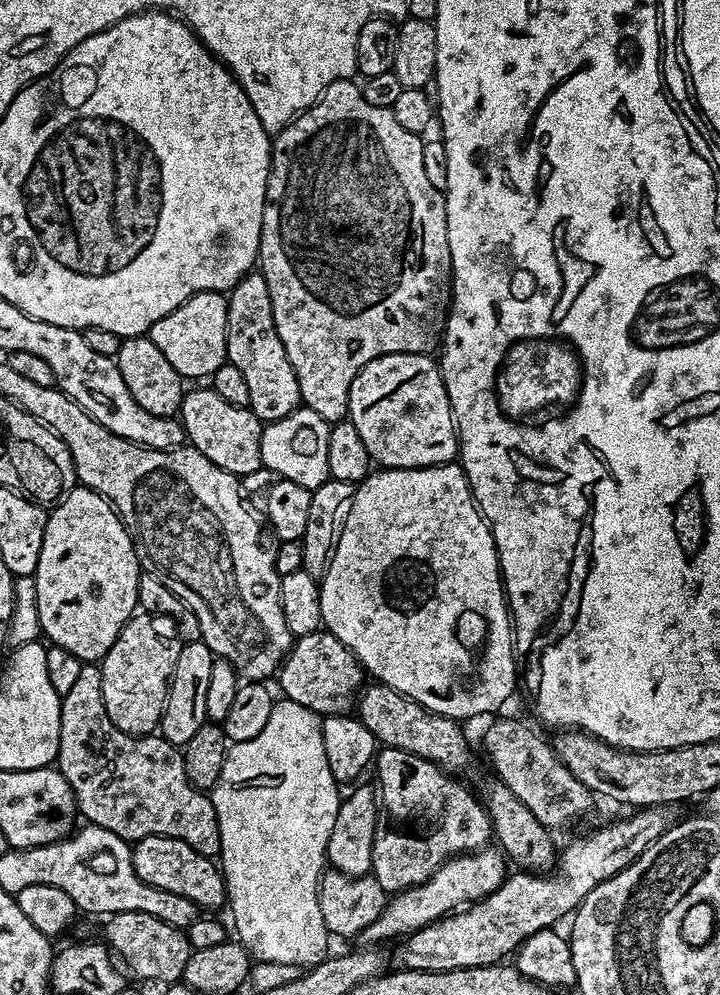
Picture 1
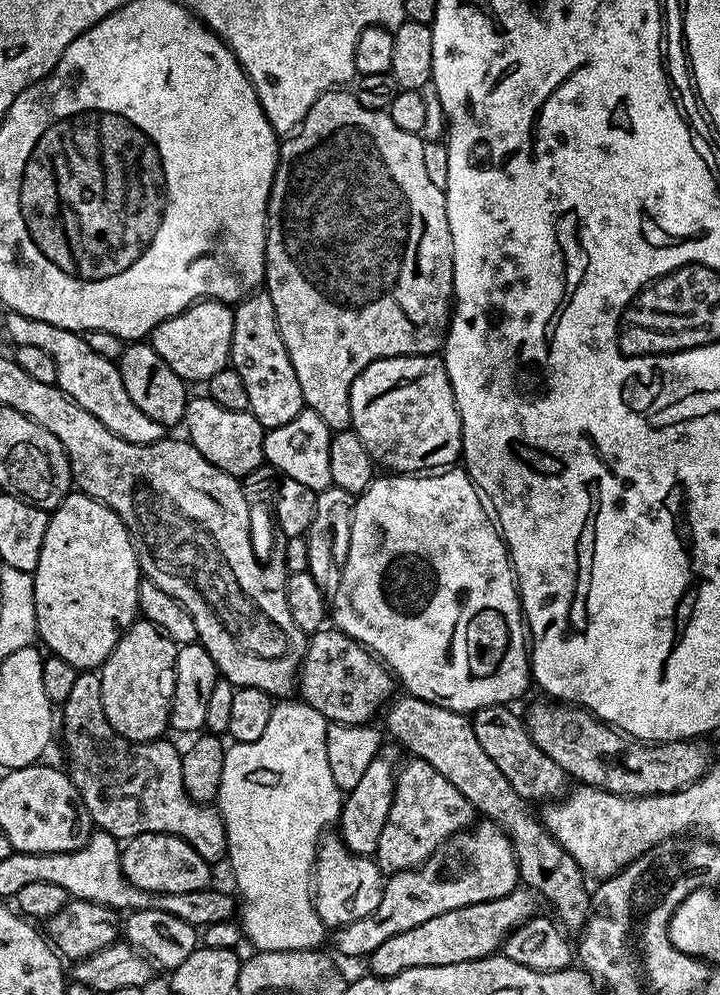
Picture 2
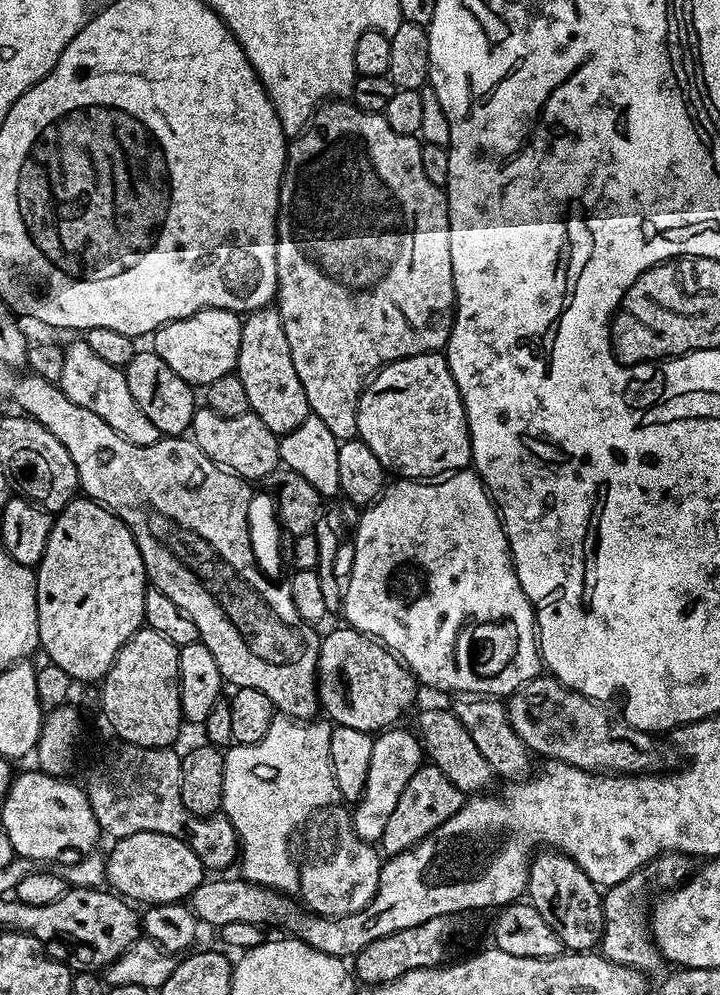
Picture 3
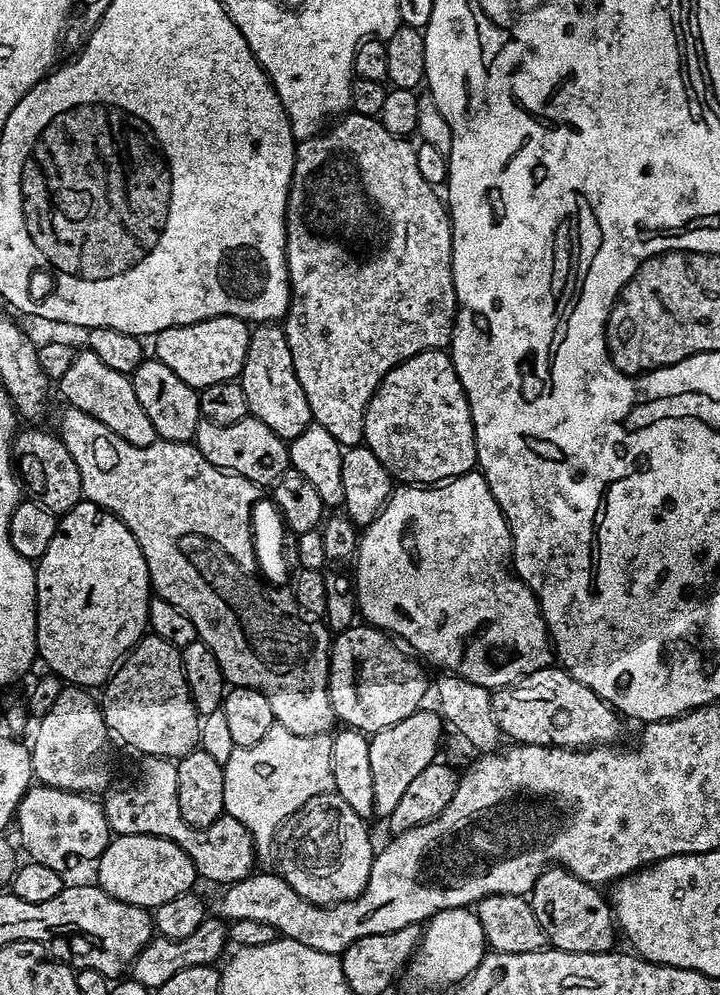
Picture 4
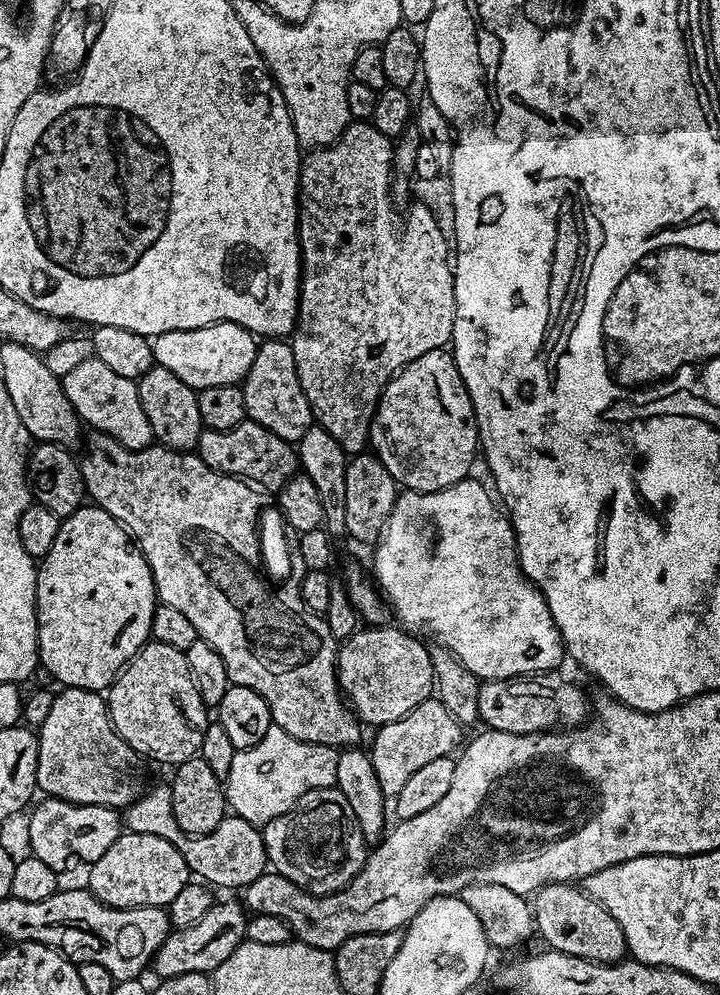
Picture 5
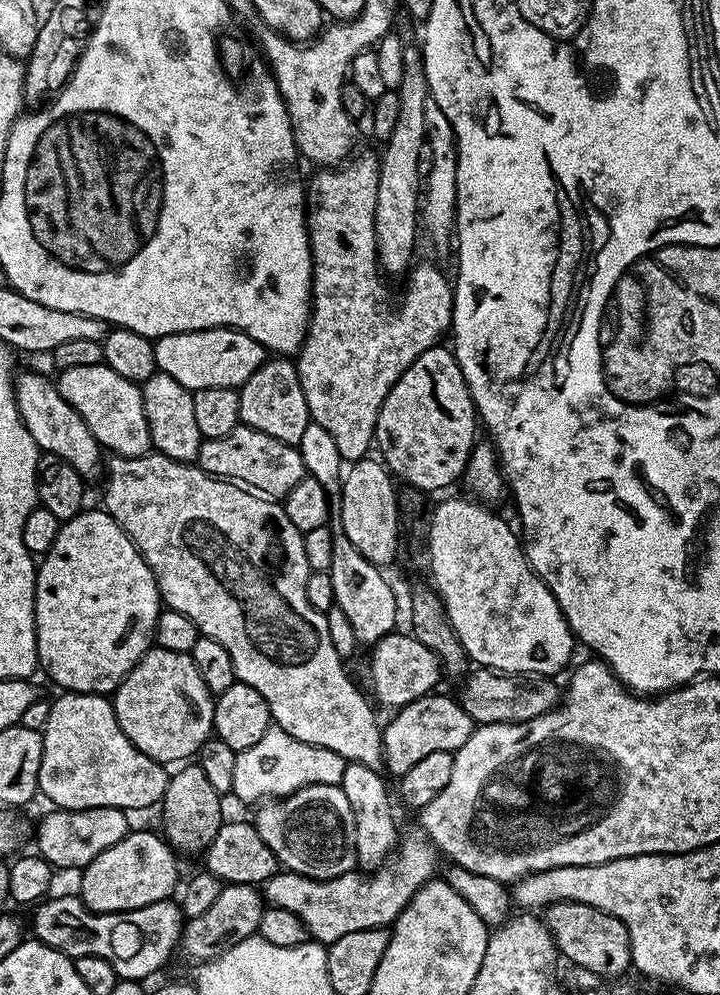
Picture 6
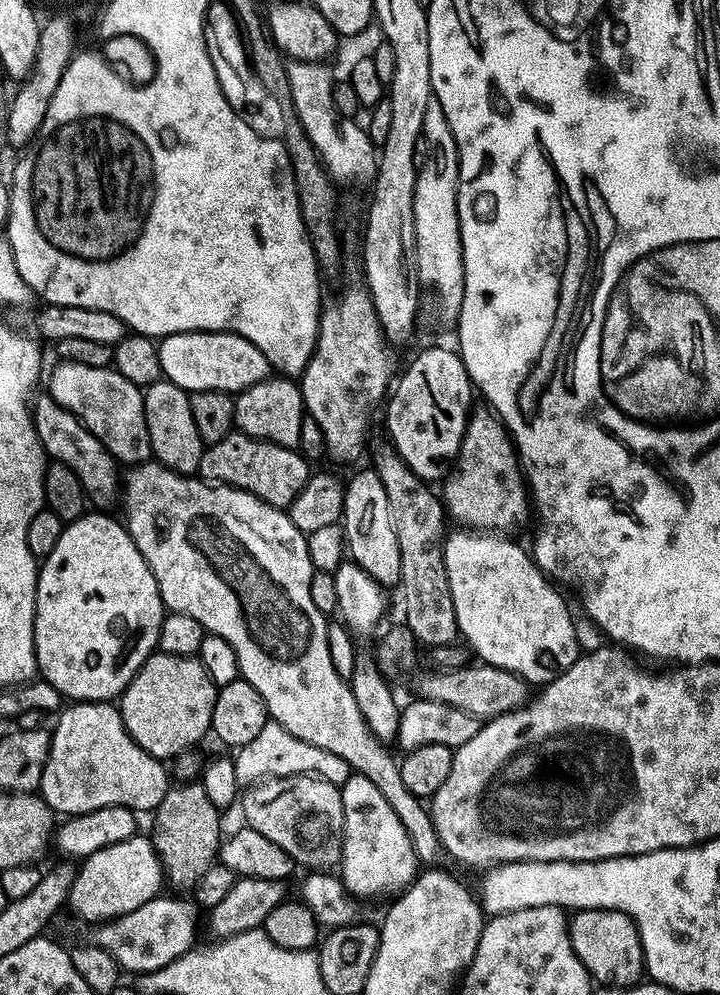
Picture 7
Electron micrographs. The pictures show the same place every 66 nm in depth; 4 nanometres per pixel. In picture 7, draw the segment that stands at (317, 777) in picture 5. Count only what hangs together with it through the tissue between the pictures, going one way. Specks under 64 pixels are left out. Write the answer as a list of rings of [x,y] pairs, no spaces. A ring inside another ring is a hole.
[[[269,722],[262,726],[258,738],[246,747],[239,749],[234,756],[236,773],[241,786],[251,786],[260,783],[265,778],[277,776],[302,776],[311,774],[320,779],[335,784],[344,784],[350,775],[348,764],[338,754],[330,754],[330,750],[318,750],[318,746],[310,746],[310,742],[302,742],[302,738],[294,738],[290,730],[280,724]]]

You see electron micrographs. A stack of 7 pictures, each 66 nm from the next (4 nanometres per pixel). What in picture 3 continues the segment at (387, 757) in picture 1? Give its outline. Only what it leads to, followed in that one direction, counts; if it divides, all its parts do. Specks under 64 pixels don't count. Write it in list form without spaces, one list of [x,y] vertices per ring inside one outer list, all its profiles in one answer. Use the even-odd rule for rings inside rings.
[[[425,763],[406,782],[406,790],[402,790],[402,798],[394,806],[394,814],[390,814],[390,822],[386,822],[386,830],[378,842],[379,847],[383,849],[388,856],[397,856],[400,852],[405,852],[407,848],[413,848],[419,840],[425,840],[430,833],[438,830],[442,822],[446,822],[459,808],[464,805],[466,796],[431,764]]]

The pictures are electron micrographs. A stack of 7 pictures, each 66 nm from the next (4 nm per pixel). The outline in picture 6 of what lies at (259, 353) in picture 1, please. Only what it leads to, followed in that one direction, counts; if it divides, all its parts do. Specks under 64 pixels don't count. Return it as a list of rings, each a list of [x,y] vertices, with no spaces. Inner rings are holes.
[[[265,359],[263,366],[254,370],[254,374],[250,374],[250,378],[238,391],[240,424],[243,427],[262,430],[262,434],[270,434],[270,438],[278,438],[278,442],[299,446],[310,417],[306,406],[306,394],[302,394],[302,382],[291,359]]]

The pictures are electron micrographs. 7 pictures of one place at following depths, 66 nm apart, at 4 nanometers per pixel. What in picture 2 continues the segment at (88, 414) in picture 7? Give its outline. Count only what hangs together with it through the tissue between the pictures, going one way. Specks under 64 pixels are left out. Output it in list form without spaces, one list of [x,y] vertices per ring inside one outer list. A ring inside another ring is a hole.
[[[8,312],[5,317],[4,332],[12,339],[11,343],[46,350],[46,354],[50,354],[58,366],[56,384],[75,404],[90,410],[90,414],[94,414],[94,418],[102,421],[111,432],[135,444],[153,444],[165,439],[165,425],[154,422],[154,418],[146,418],[146,414],[142,414],[142,410],[130,402],[130,394],[126,394],[126,386],[122,386],[119,367],[113,361],[102,358],[102,354],[94,354],[94,350],[86,346],[81,333],[59,328],[50,322],[31,320],[17,312]]]

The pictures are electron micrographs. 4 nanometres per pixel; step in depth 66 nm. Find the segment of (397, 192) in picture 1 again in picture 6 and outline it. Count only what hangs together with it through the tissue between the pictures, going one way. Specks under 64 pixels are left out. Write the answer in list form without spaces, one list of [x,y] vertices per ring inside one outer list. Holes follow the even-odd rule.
[[[364,152],[343,164],[325,167],[306,184],[306,223],[308,245],[312,248],[312,299],[308,314],[308,332],[295,357],[296,373],[306,394],[311,423],[322,426],[334,438],[344,462],[365,459],[376,435],[378,414],[388,391],[400,375],[426,350],[437,347],[452,327],[453,285],[432,264],[417,263],[407,273],[408,285],[395,304],[376,259],[374,210],[378,202],[380,161]]]

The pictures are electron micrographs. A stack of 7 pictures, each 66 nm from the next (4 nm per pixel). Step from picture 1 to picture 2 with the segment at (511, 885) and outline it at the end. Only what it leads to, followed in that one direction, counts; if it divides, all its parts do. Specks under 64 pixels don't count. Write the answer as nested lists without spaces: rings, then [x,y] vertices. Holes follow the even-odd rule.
[[[517,886],[502,898],[467,904],[458,910],[446,910],[446,914],[438,914],[422,922],[422,926],[414,926],[410,930],[402,930],[402,934],[386,938],[386,942],[367,957],[366,964],[372,967],[369,968],[371,975],[393,976],[414,966],[450,966],[450,962],[486,958],[503,945],[504,939],[519,924],[532,919],[537,911],[535,899],[537,897],[527,887]]]

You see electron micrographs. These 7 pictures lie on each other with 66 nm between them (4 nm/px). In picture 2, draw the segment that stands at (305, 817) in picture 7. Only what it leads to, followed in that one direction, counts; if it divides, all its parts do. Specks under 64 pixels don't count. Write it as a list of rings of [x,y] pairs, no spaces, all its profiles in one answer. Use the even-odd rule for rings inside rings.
[[[339,838],[327,840],[318,848],[314,869],[314,903],[325,929],[335,930],[345,928],[350,922],[358,922],[358,918],[366,918],[374,910],[378,910],[386,876],[373,857],[354,854]]]

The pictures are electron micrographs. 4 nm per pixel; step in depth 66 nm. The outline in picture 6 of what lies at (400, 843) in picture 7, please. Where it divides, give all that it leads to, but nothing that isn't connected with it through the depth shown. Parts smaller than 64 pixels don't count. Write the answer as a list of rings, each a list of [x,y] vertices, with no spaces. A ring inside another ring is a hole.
[[[345,763],[340,789],[350,798],[350,810],[354,814],[354,842],[356,862],[361,869],[375,870],[391,857],[398,847],[396,820],[392,817],[392,804],[388,801],[388,788],[381,773],[370,766]]]

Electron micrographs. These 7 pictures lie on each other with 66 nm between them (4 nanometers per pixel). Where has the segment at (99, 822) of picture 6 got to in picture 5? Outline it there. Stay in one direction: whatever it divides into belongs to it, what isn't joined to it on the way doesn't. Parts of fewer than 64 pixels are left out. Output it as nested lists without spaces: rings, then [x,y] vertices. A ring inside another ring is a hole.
[[[53,798],[41,800],[40,805],[37,803],[27,813],[28,844],[32,847],[31,855],[46,862],[58,874],[64,874],[72,856],[77,856],[84,866],[90,866],[95,860],[102,858],[102,854],[106,854],[106,850],[110,850],[110,846],[114,846],[114,842],[120,837],[122,816],[115,808],[108,808],[104,804],[71,804],[70,801]]]

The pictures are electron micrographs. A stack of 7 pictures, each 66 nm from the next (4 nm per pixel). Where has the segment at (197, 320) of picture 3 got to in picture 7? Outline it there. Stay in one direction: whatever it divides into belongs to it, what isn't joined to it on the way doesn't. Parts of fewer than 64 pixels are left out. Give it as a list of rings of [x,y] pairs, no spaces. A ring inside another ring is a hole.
[[[227,330],[223,332],[179,332],[163,337],[158,344],[158,362],[163,379],[174,382],[187,393],[198,390],[222,390],[239,394],[245,392],[250,386],[268,379],[270,375],[270,365],[266,354],[262,354],[262,350],[254,346],[254,342]]]

